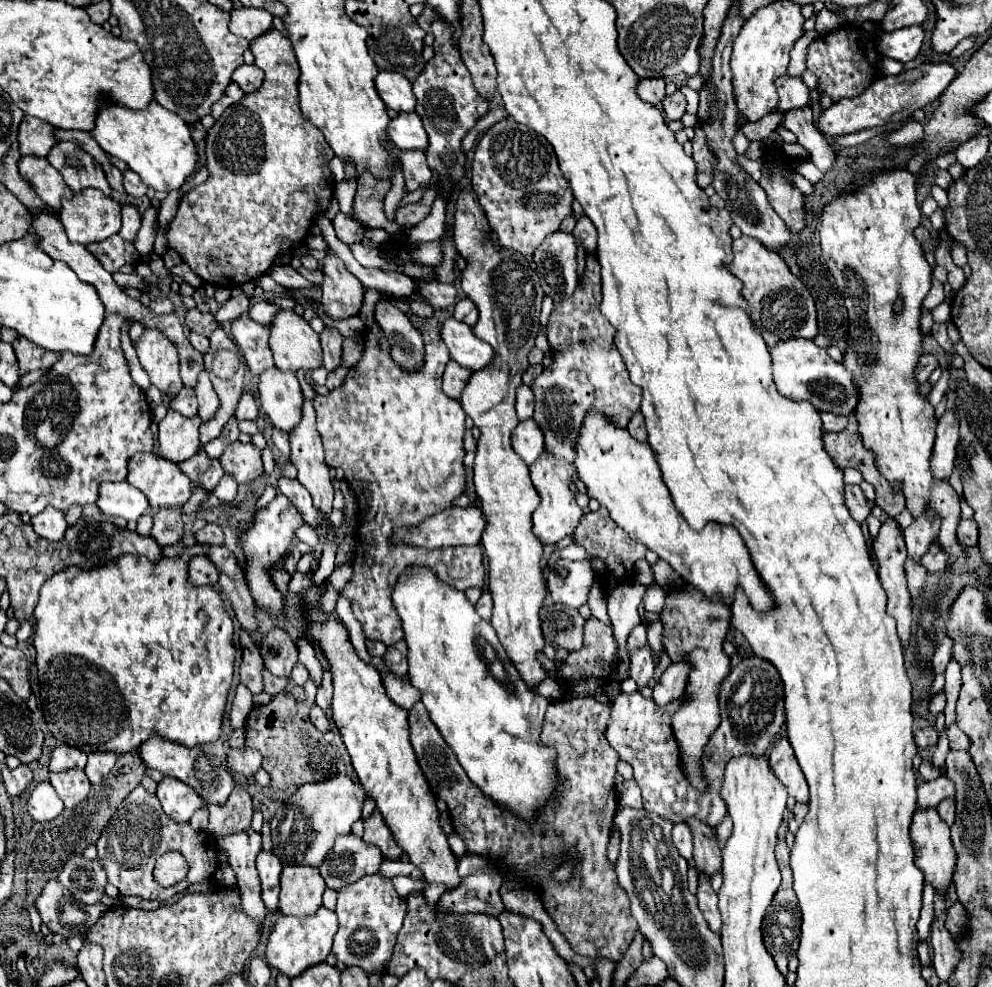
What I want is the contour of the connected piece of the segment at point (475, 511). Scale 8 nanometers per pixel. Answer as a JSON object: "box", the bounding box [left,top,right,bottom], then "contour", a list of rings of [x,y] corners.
{"box":[396,507,488,549],"contour":[[[450,507],[428,517],[408,533],[396,533],[400,541],[410,541],[424,549],[478,545],[488,519],[480,507]]]}

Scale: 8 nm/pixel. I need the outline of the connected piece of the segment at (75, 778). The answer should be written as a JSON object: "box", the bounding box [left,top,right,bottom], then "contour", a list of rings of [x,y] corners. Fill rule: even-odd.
{"box":[50,769,90,809],"contour":[[[68,769],[62,773],[50,773],[50,783],[68,809],[76,807],[90,793],[90,781],[82,769]]]}

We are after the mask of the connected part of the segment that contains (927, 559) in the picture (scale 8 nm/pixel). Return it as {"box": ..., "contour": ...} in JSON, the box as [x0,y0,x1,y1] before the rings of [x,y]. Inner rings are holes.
{"box":[920,545,946,573],"contour":[[[930,545],[930,549],[924,553],[924,557],[920,559],[922,567],[928,571],[928,573],[940,573],[944,567],[946,567],[946,557],[944,557],[944,551],[940,551],[938,545]]]}

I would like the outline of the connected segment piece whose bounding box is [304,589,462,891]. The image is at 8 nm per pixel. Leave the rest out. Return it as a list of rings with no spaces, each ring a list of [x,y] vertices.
[[[308,589],[304,595],[306,617],[312,621],[308,635],[322,647],[324,655],[332,665],[332,719],[342,733],[358,779],[368,797],[374,799],[376,809],[382,813],[396,843],[410,857],[410,863],[414,863],[422,871],[424,881],[442,883],[448,891],[456,889],[462,881],[462,877],[458,875],[458,859],[448,845],[444,829],[440,827],[436,797],[410,745],[408,711],[400,709],[394,701],[390,701],[382,687],[380,673],[358,659],[348,639],[346,627],[334,613],[328,617],[322,615],[318,599],[318,589]]]

